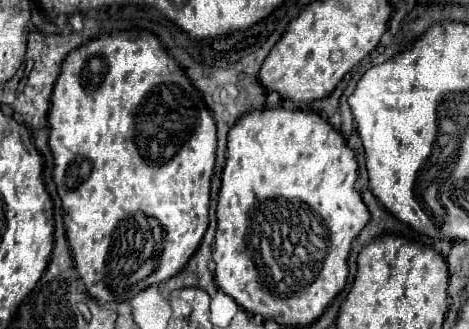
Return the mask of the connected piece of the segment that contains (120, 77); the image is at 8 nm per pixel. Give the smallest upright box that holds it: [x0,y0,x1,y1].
[49,36,217,304]

